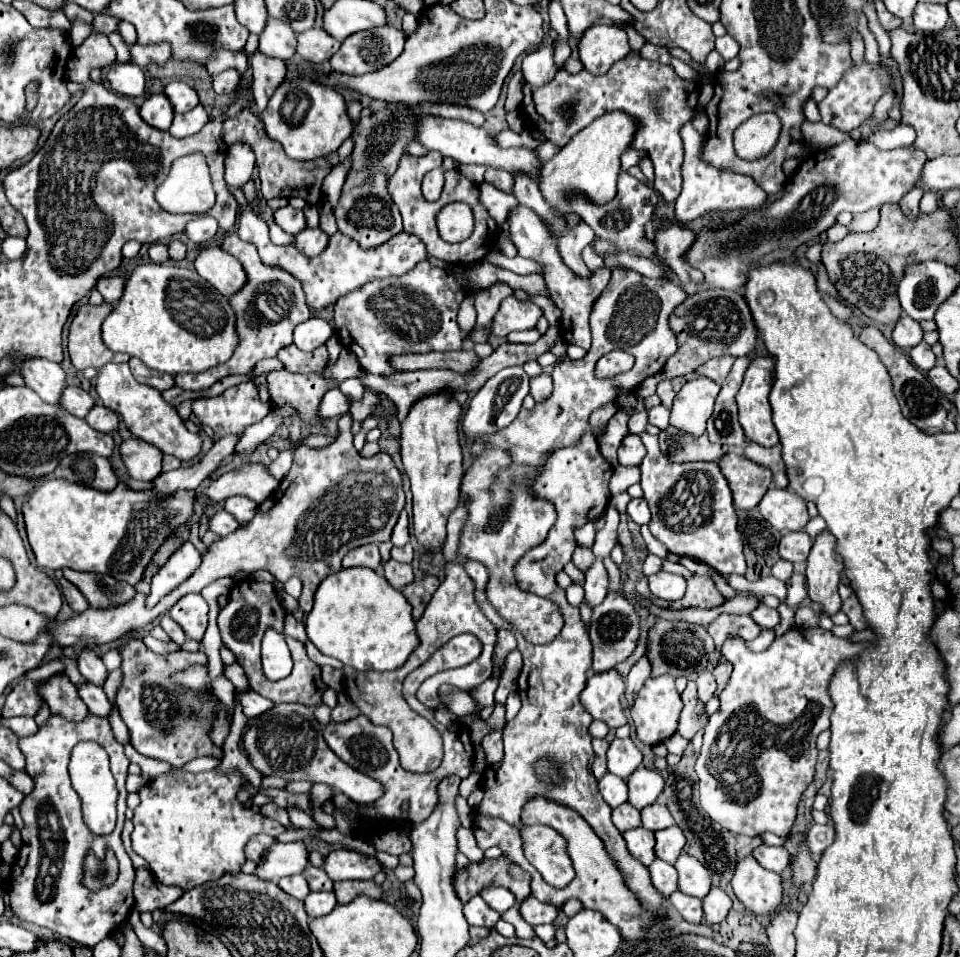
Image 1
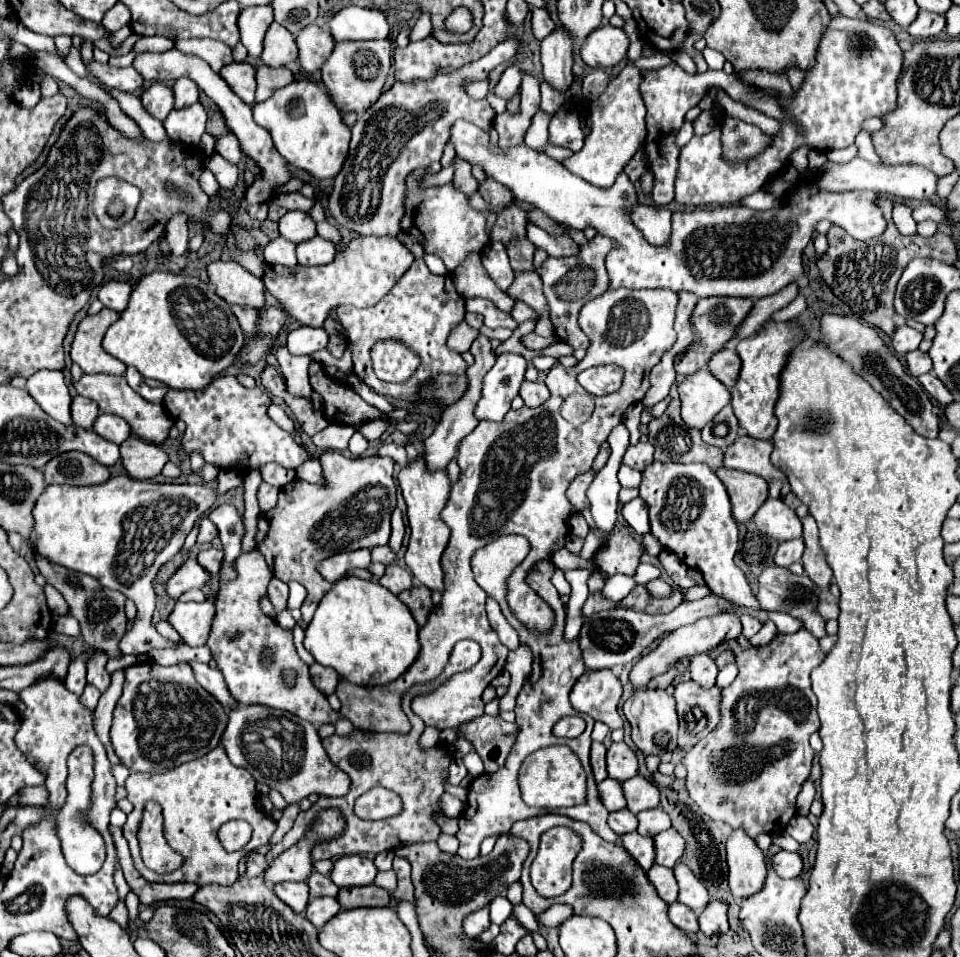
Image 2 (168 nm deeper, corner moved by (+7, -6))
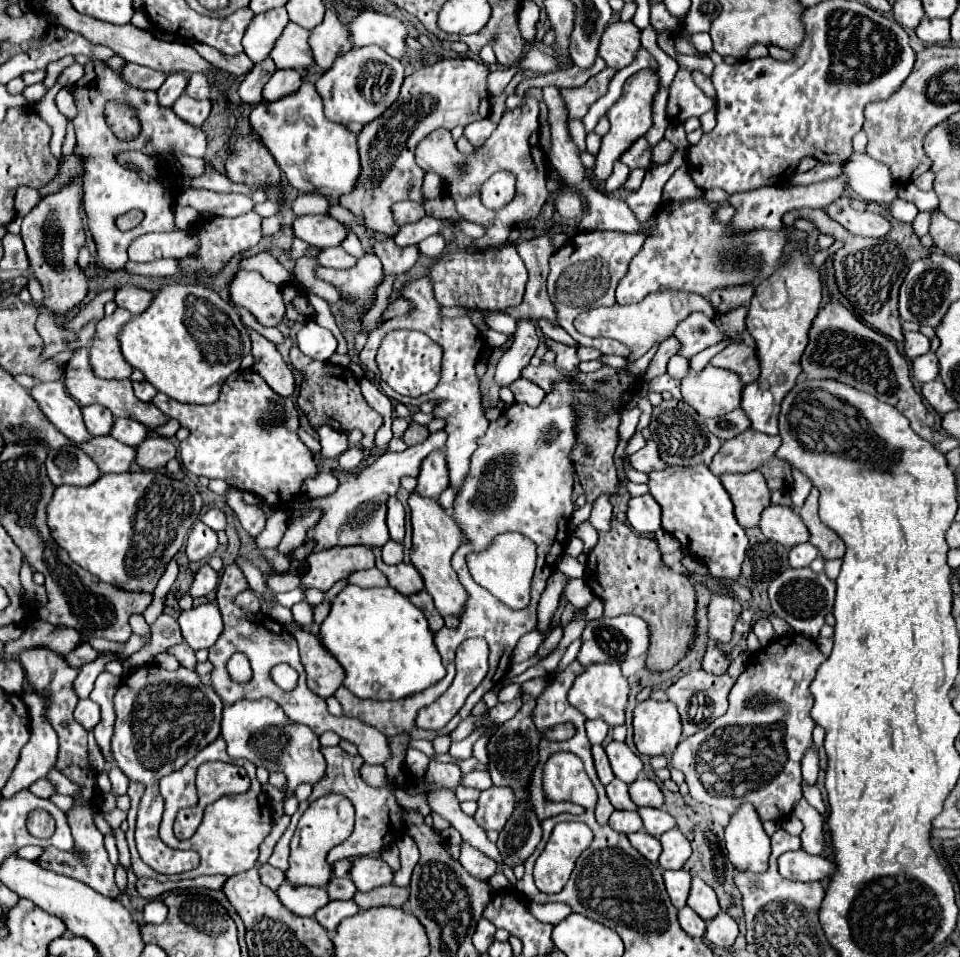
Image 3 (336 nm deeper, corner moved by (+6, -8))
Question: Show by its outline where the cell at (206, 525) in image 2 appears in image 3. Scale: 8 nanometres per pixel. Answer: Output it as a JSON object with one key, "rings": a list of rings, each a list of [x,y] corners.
{"rings":[[[198,520],[194,524],[194,528],[192,528],[192,532],[188,536],[188,544],[186,544],[186,556],[188,556],[188,560],[190,562],[204,560],[204,558],[212,556],[216,548],[218,548],[216,532]]]}

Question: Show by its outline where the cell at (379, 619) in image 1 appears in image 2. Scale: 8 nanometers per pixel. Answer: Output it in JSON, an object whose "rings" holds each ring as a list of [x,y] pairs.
{"rings":[[[341,578],[321,600],[309,628],[305,648],[313,658],[331,666],[341,678],[359,686],[385,686],[403,676],[419,656],[419,626],[409,608],[379,582]]]}

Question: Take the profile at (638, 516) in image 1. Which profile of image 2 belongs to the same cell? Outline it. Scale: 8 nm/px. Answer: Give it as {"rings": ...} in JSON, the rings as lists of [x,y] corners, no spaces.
{"rings":[[[633,498],[623,506],[623,518],[637,534],[649,532],[649,508],[645,502],[641,502],[641,498]]]}

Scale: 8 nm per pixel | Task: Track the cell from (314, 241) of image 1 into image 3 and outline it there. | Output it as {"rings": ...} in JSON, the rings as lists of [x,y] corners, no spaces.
{"rings":[[[334,246],[334,248],[322,248],[318,252],[318,264],[320,266],[328,266],[328,268],[350,268],[354,266],[356,258],[346,254],[340,246]]]}

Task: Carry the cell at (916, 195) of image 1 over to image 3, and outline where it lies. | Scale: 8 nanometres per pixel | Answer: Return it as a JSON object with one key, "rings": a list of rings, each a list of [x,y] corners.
{"rings":[[[918,212],[918,216],[916,216],[914,222],[912,222],[914,234],[916,234],[916,236],[924,236],[924,234],[928,234],[928,226],[930,226],[930,216],[928,216],[926,212]]]}

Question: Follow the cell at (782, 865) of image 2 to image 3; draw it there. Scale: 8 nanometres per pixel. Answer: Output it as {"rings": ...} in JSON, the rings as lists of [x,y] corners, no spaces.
{"rings":[[[804,850],[786,852],[778,858],[778,870],[788,880],[812,882],[822,880],[834,872],[834,864],[822,856],[810,856]]]}

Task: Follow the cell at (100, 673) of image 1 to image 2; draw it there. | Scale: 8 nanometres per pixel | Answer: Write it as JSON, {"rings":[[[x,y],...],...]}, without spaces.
{"rings":[[[87,686],[85,688],[85,692],[81,694],[81,704],[85,706],[85,708],[89,708],[89,710],[95,710],[95,706],[97,706],[97,702],[99,702],[99,690],[93,690],[93,686]]]}

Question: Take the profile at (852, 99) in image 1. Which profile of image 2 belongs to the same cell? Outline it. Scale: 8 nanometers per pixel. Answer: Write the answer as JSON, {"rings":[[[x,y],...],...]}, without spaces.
{"rings":[[[843,14],[831,16],[831,22],[827,24],[827,30],[819,42],[817,62],[805,72],[801,88],[793,90],[791,98],[783,98],[775,90],[755,88],[755,92],[775,98],[779,106],[791,116],[791,122],[783,120],[781,130],[771,136],[769,146],[749,162],[727,162],[723,158],[721,126],[715,126],[711,134],[693,136],[679,154],[675,200],[691,208],[705,204],[731,206],[741,198],[761,190],[765,182],[771,182],[773,176],[783,172],[791,152],[799,146],[809,146],[817,152],[851,146],[865,118],[895,110],[897,78],[901,70],[903,50],[887,26],[869,18],[849,18]]]}

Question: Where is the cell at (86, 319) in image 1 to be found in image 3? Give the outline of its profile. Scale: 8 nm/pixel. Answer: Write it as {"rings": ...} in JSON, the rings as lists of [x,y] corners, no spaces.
{"rings":[[[116,308],[112,316],[104,316],[96,324],[96,334],[90,346],[90,366],[98,378],[120,380],[130,378],[132,366],[120,354],[120,330],[132,318],[124,308]]]}

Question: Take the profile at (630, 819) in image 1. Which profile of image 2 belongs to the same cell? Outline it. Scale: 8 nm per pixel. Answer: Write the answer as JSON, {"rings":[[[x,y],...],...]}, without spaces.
{"rings":[[[627,808],[625,810],[617,810],[617,812],[611,812],[609,814],[609,826],[615,834],[623,836],[627,832],[633,832],[637,830],[637,816],[633,812],[629,812]]]}

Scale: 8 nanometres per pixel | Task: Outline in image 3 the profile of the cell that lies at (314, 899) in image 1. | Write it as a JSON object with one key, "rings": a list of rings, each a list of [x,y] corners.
{"rings":[[[338,900],[338,902],[330,902],[330,904],[326,904],[326,906],[322,906],[316,914],[314,914],[314,918],[332,934],[334,930],[336,930],[336,926],[344,920],[344,918],[348,918],[348,916],[354,916],[358,912],[358,906],[352,902],[352,900],[348,900],[348,902],[342,902],[342,900]]]}

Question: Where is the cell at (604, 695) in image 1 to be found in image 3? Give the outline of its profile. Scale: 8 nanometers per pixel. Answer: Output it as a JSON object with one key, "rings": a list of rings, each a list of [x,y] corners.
{"rings":[[[592,664],[574,682],[568,692],[568,700],[586,718],[600,718],[610,728],[624,724],[624,708],[628,700],[628,680],[622,676],[618,664]]]}

